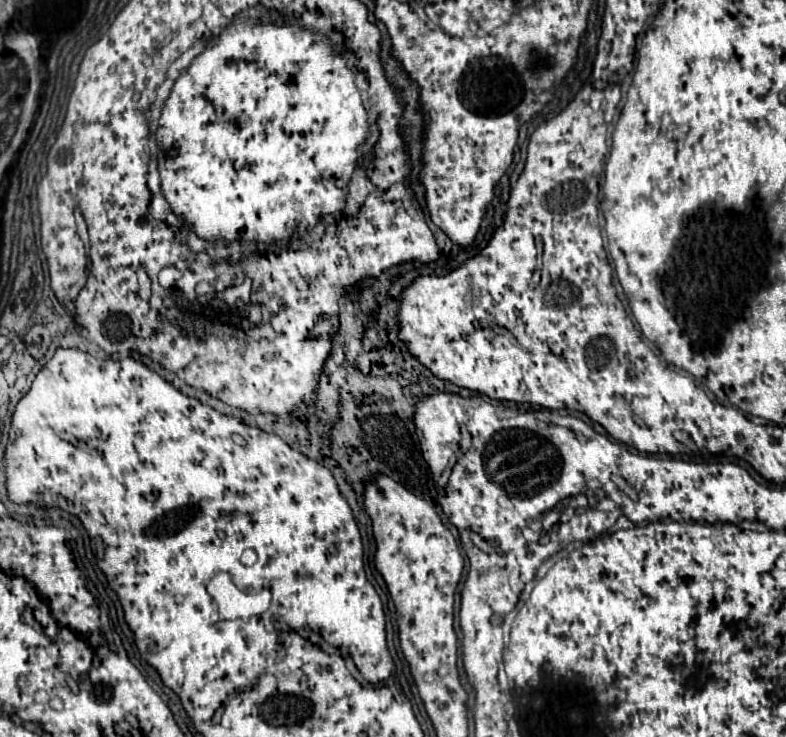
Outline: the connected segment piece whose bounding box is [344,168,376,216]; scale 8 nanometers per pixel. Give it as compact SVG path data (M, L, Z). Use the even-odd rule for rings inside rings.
M356 168L355 174L347 188L347 204L349 209L345 209L345 215L349 216L360 208L365 198L375 192L376 187L367 179L366 173L360 168Z

